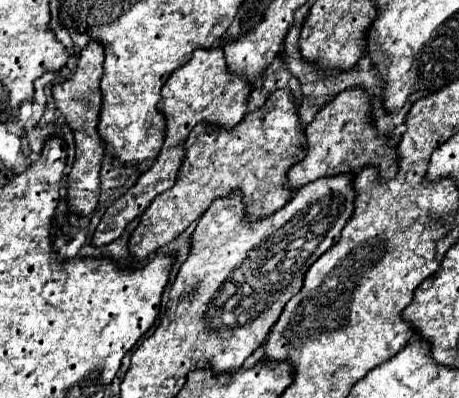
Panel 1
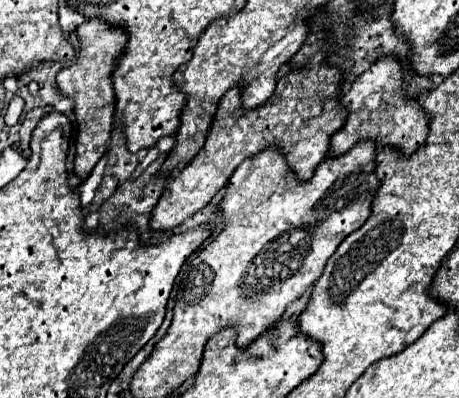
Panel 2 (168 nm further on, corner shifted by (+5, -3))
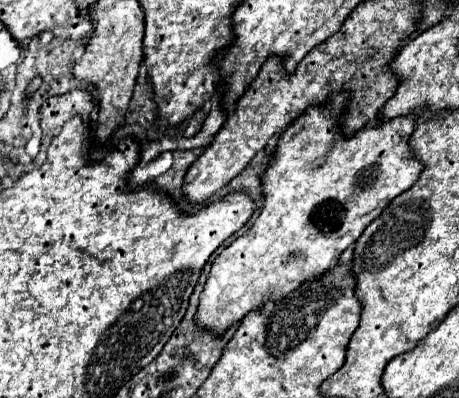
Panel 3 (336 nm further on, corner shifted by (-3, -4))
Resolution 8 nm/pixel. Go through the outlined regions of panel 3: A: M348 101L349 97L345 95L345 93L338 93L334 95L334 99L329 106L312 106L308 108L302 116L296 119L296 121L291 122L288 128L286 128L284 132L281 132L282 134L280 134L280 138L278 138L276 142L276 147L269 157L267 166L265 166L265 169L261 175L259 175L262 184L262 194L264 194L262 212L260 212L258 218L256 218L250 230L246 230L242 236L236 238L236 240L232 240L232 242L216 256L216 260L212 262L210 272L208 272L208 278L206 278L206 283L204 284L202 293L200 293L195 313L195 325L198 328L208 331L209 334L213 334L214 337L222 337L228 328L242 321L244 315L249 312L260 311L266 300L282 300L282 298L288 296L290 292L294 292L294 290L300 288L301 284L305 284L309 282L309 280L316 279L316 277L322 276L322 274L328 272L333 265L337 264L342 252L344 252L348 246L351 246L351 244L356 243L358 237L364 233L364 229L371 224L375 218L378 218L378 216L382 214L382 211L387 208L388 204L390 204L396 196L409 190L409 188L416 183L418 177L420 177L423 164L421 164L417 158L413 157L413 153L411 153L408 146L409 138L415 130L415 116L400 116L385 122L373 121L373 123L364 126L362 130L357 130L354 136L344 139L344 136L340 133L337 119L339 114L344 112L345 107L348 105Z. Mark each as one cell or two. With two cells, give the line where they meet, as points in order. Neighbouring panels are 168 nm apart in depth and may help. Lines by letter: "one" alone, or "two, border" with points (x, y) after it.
A: one

